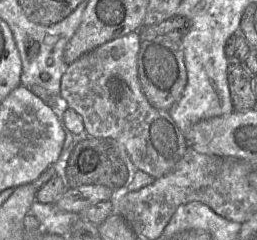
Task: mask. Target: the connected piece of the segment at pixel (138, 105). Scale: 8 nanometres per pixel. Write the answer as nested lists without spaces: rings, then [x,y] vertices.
[[[138,32],[106,42],[82,55],[68,65],[61,78],[60,98],[62,105],[75,111],[84,123],[85,132],[91,137],[111,138],[122,145],[137,170],[141,170],[154,179],[170,173],[183,157],[188,142],[170,117],[168,111],[153,107],[142,92],[138,78],[137,57],[140,47]]]

